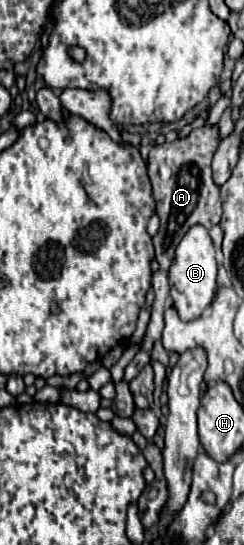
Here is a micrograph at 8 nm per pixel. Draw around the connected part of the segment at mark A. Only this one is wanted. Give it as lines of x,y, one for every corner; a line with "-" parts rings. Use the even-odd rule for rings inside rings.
207,125
201,129
193,129
187,137
155,145
149,151
149,179
153,185
153,197
157,203
157,215
161,219
159,233
153,237
155,243
155,259
159,263
159,269
153,273
153,291
155,291
155,303
151,309
151,319
147,325
147,333
141,341
141,347
133,361
125,367
125,381
135,379
135,375
149,363
151,359
151,349
157,339
161,339
163,333
163,307
165,299
169,297
169,283
167,283
167,271
171,267
175,247
183,239
183,235
193,227
193,225
203,225
211,229
221,221
221,199
219,199
219,185
213,181
213,171
211,171
211,159
213,153
219,145
219,127
217,125
-
207,175
207,187
201,187
205,183

